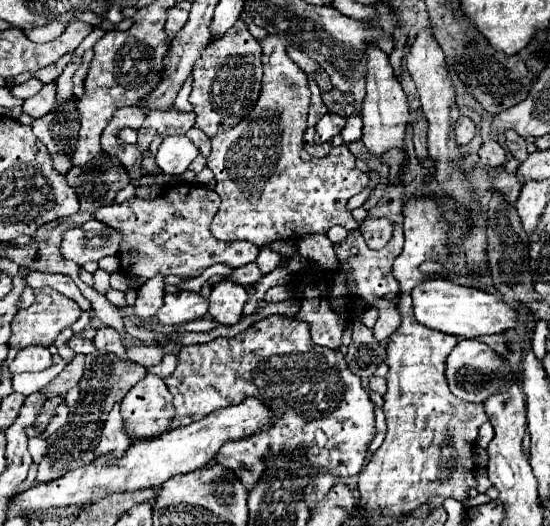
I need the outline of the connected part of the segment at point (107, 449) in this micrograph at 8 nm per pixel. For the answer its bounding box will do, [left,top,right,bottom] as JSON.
[94,405,130,459]

